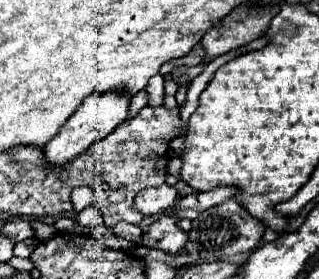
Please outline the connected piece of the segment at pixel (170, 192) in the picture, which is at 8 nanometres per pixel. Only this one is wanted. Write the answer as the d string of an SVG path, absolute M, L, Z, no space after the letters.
M161 184L157 188L145 188L135 196L135 208L143 216L159 216L169 212L175 206L177 190L169 184Z

